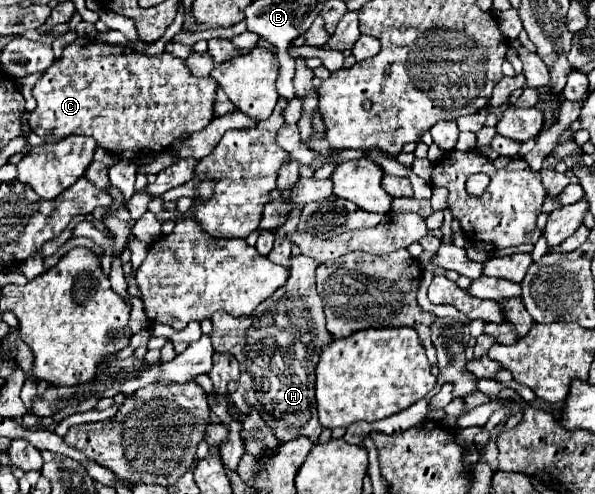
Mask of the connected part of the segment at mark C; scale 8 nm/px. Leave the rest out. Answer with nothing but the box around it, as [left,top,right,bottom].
[29,37,217,161]

